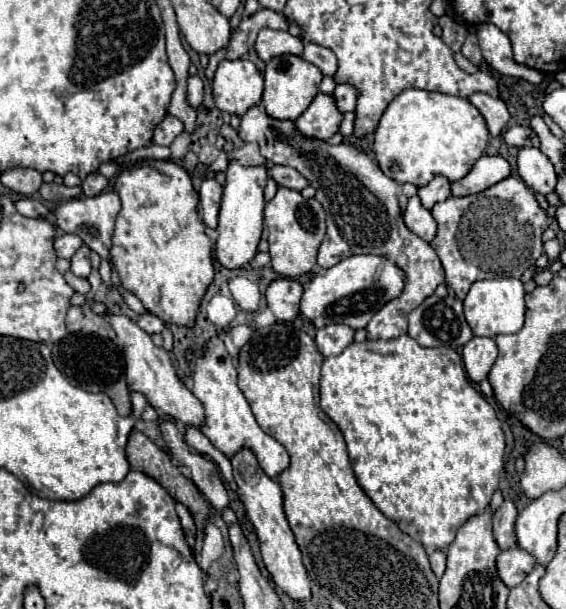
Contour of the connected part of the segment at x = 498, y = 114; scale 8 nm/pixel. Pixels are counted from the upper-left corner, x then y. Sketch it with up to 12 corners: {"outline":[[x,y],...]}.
{"outline":[[470,94],[490,134],[500,136],[510,114],[500,98]]}

